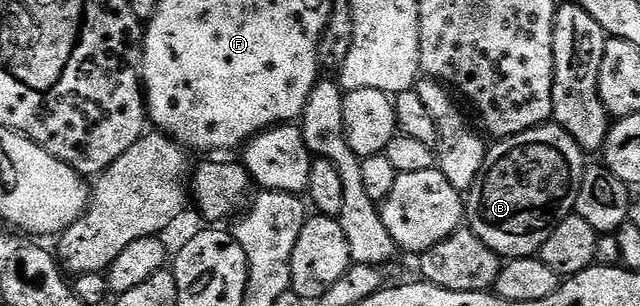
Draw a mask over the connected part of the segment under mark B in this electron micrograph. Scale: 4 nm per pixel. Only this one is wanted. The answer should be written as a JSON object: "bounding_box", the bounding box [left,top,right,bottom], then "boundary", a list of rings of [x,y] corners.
{"bounding_box":[464,125,588,259],"boundary":[[[537,125],[523,133],[501,138],[486,150],[486,166],[464,197],[464,221],[476,236],[502,259],[532,257],[542,252],[542,244],[565,217],[574,213],[582,176],[588,168],[580,146],[558,125]]]}

